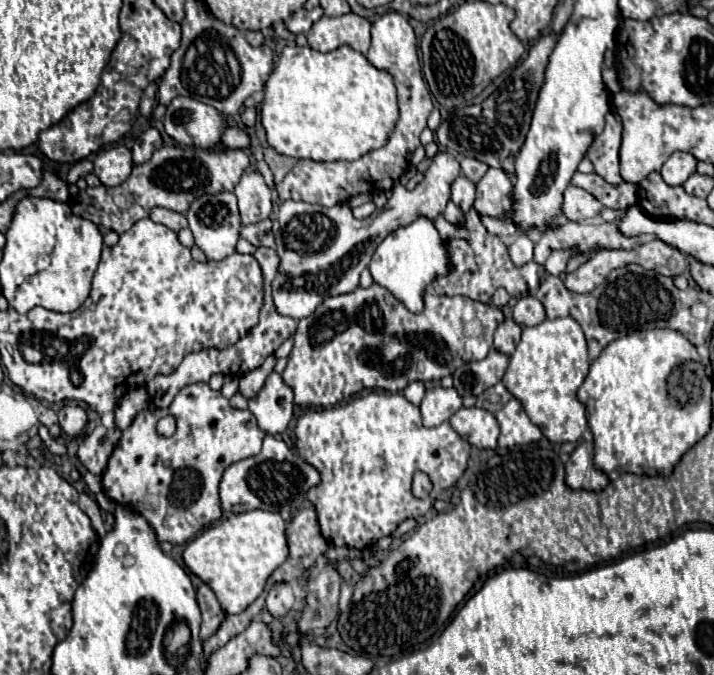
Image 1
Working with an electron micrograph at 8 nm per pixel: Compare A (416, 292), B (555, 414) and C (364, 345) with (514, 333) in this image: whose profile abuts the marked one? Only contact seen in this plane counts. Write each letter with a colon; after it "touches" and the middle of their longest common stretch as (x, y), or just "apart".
A: apart
B: touches (517, 343)
C: touches (495, 331)

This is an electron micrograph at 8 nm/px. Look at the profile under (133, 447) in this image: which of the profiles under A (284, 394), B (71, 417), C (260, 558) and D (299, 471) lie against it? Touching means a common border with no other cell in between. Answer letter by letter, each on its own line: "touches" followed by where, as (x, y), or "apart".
A: touches (256, 421)
B: apart
C: touches (204, 527)
D: touches (229, 466)

